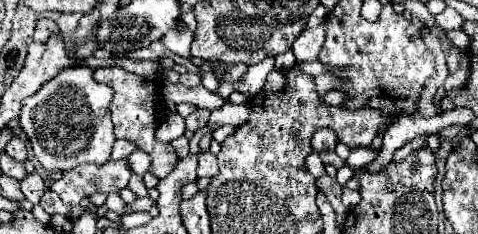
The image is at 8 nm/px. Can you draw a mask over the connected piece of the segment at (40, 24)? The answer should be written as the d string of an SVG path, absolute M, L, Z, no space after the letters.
M42 18L36 22L36 30L34 32L33 40L35 42L43 43L43 40L45 40L49 34L59 34L59 32L59 27L54 21Z

